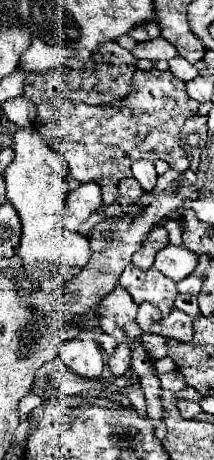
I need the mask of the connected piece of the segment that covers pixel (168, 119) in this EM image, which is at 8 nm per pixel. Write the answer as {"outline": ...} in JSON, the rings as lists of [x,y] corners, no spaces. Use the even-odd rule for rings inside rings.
{"outline":[[[136,71],[132,77],[130,93],[124,99],[110,101],[106,105],[86,105],[76,103],[72,99],[48,99],[38,105],[38,115],[34,119],[34,129],[44,137],[46,143],[68,163],[70,175],[80,181],[94,181],[100,185],[103,203],[112,205],[118,197],[118,181],[130,177],[130,163],[140,157],[150,159],[162,159],[178,173],[184,173],[190,167],[190,161],[186,159],[184,149],[180,147],[180,129],[184,121],[198,111],[198,101],[190,99],[184,81],[174,77],[170,71]]]}

